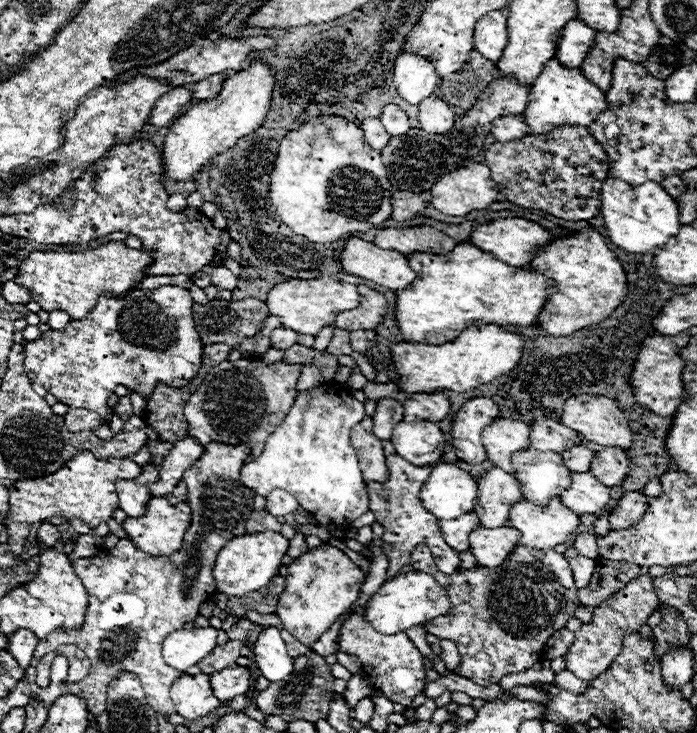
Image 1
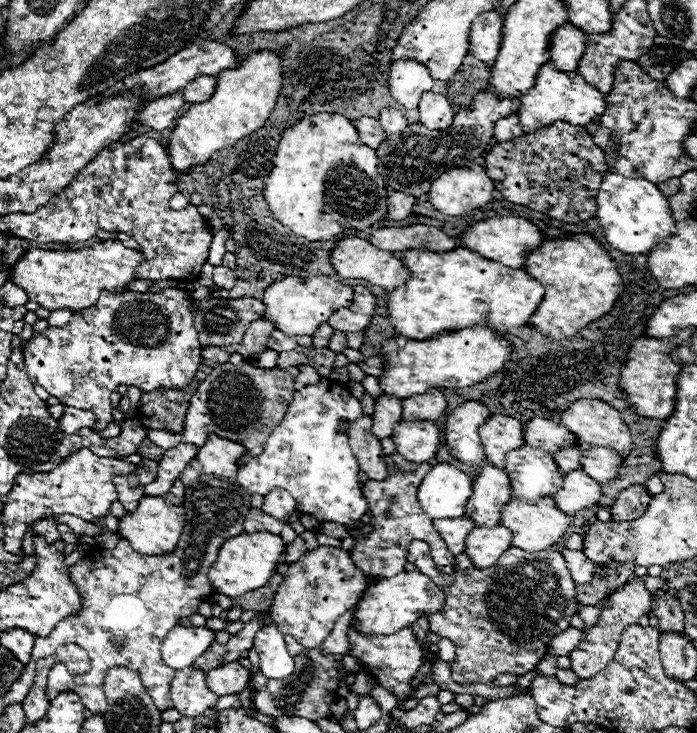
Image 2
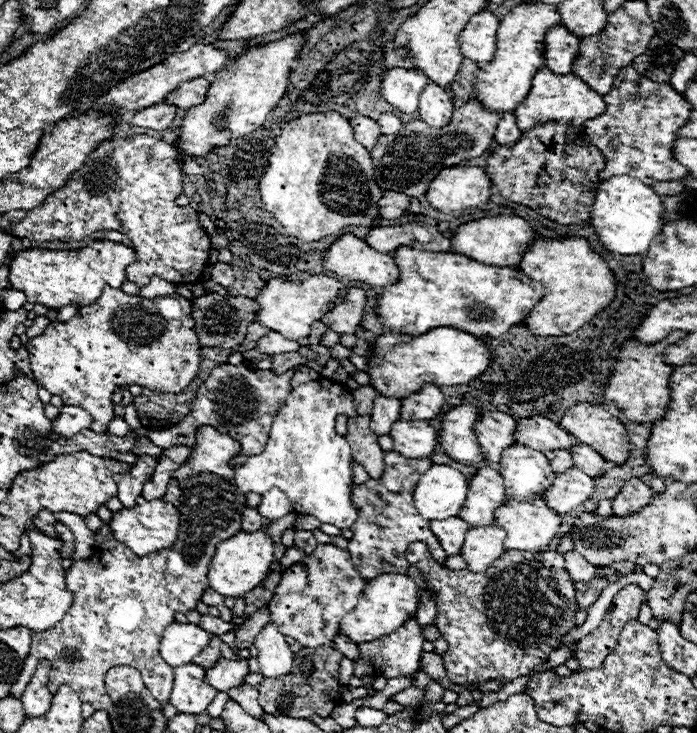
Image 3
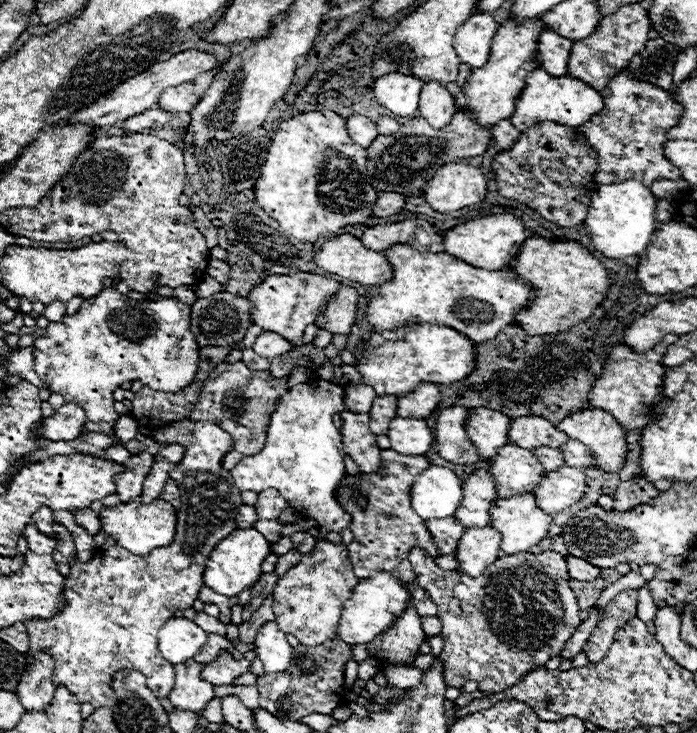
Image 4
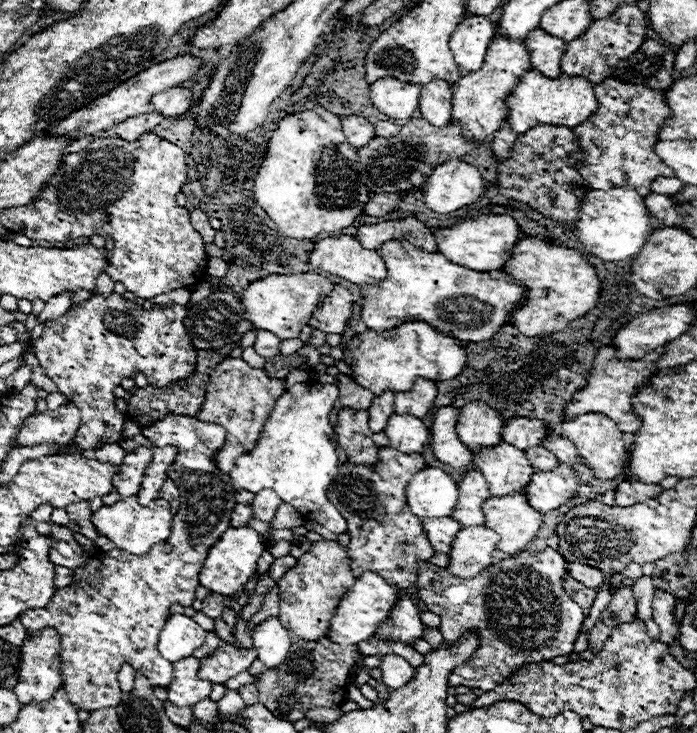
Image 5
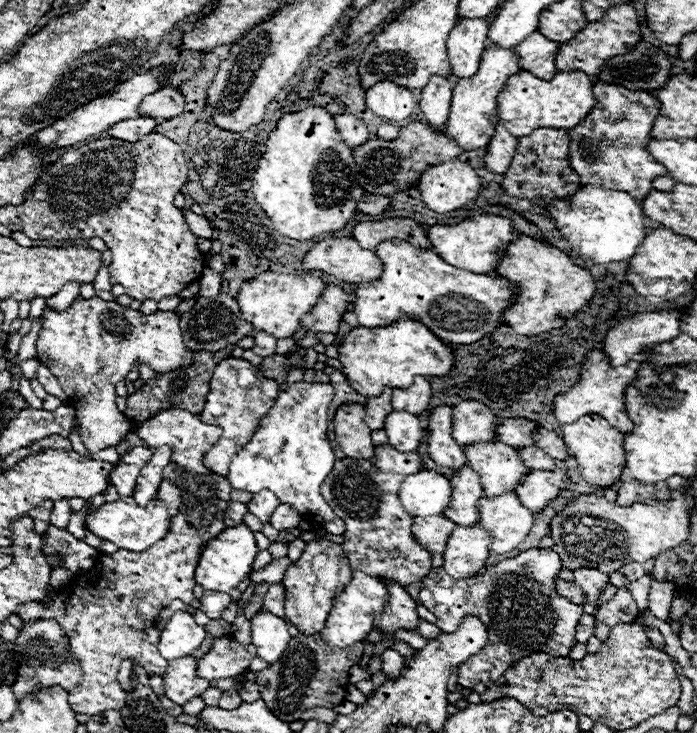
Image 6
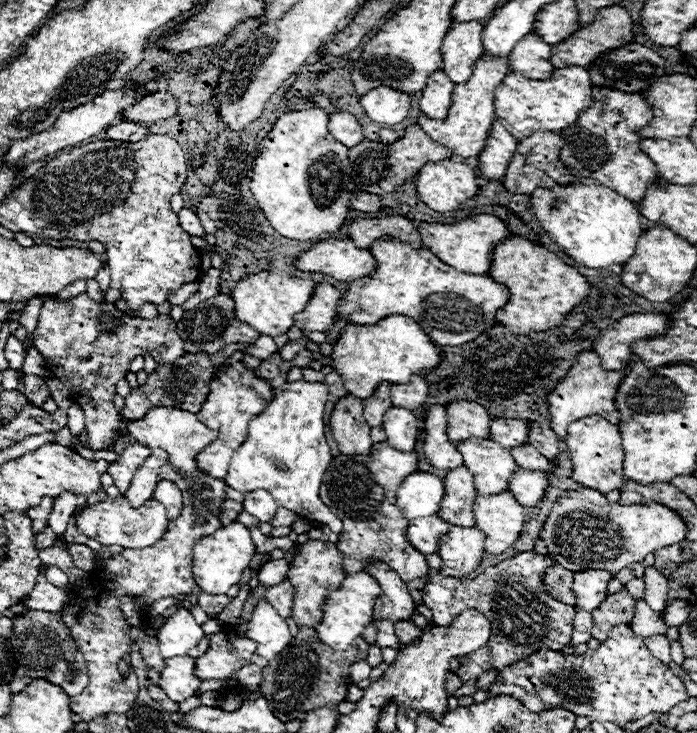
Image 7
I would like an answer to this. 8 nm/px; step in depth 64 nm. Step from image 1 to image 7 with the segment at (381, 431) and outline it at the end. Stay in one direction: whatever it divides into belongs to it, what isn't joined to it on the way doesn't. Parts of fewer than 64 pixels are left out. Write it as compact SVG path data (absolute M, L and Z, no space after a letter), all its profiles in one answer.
M380 384L378 390L374 392L374 396L362 400L364 404L364 420L370 428L382 426L382 418L384 414L392 408L390 402L390 384Z

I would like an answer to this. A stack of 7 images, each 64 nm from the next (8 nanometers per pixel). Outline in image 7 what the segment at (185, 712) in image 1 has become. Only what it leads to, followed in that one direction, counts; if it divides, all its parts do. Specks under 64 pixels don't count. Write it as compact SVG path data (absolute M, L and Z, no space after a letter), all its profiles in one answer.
M176 656L166 660L164 670L160 672L160 688L174 702L184 702L194 696L202 680L194 676L196 660L192 656Z

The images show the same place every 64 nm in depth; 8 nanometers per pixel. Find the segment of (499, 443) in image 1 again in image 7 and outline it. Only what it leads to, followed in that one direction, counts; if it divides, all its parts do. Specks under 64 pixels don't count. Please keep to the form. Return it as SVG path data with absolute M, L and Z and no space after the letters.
M464 400L458 404L448 404L446 412L448 412L450 440L464 442L468 438L482 438L484 440L490 436L492 416L478 402Z

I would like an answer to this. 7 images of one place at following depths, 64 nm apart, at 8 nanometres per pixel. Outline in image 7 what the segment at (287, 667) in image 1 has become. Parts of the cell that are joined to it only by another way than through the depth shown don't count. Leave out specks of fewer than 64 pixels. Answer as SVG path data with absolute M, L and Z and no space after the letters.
M260 600L248 622L248 638L258 644L256 654L272 660L292 640L286 618L282 618L266 600Z

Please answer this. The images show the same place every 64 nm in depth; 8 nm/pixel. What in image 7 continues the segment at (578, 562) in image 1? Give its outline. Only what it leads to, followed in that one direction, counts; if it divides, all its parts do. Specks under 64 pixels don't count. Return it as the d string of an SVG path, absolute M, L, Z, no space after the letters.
M586 570L574 574L574 594L578 598L578 608L594 612L598 604L606 598L606 586L610 582L612 574L605 570Z

